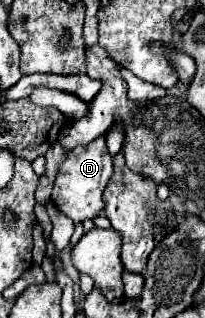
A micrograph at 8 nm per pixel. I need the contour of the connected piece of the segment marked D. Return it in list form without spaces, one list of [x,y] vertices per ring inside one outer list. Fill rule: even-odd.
[[[97,137],[93,143],[81,145],[67,155],[63,165],[59,167],[53,193],[51,193],[51,201],[57,205],[61,213],[71,217],[75,223],[81,223],[85,219],[95,219],[103,211],[101,195],[111,175],[113,175],[113,159],[107,151],[105,137]]]

